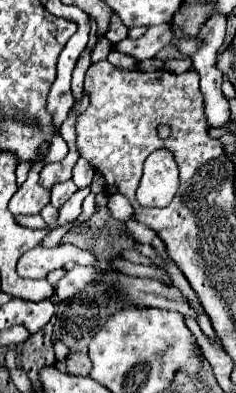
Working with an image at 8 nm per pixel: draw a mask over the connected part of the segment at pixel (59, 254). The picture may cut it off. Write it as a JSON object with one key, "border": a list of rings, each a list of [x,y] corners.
{"border":[[[59,245],[53,249],[33,247],[25,255],[21,255],[17,263],[17,273],[25,279],[43,279],[49,271],[63,267],[67,261],[75,261],[82,266],[93,266],[97,258],[75,245]]]}

